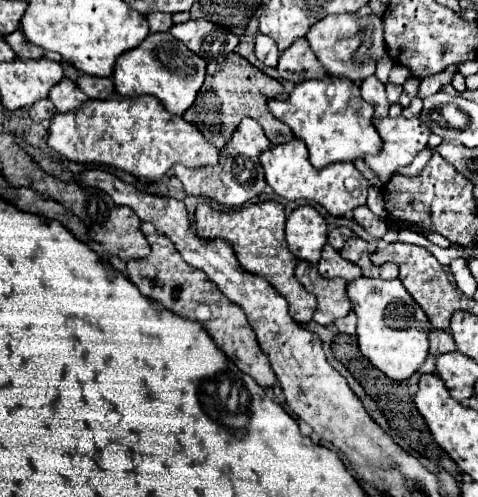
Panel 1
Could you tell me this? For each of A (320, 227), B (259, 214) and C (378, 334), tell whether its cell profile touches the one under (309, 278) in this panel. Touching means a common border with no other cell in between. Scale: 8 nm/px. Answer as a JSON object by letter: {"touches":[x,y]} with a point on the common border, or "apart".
{"A":{"touches":[308,261]},"B":{"touches":[305,289]},"C":{"touches":[348,297]}}

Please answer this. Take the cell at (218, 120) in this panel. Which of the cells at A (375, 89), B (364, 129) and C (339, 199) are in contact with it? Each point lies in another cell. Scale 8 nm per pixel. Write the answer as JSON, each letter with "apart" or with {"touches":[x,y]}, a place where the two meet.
{"A":"apart","B":{"touches":[276,117]},"C":{"touches":[283,143]}}

